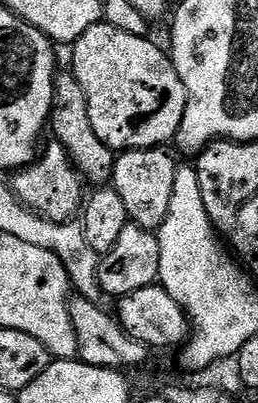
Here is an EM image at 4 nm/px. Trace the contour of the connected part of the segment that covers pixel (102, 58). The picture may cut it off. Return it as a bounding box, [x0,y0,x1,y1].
[70,24,187,150]

